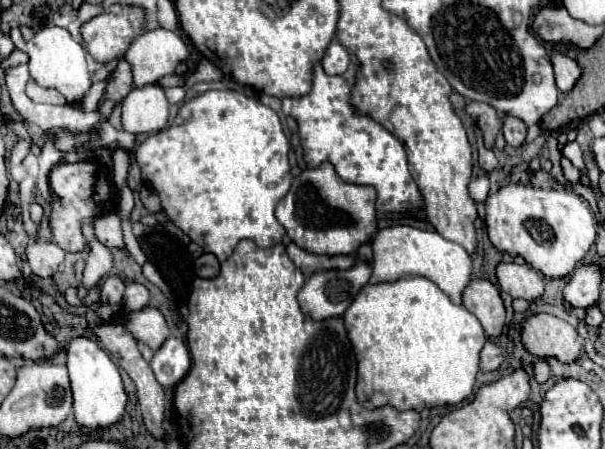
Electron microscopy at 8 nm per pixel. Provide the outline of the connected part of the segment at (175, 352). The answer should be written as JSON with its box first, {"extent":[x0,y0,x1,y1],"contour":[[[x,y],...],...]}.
{"extent":[151,337,191,387],"contour":[[[169,337],[151,359],[151,367],[163,387],[175,387],[191,367],[191,355],[185,341]]]}

